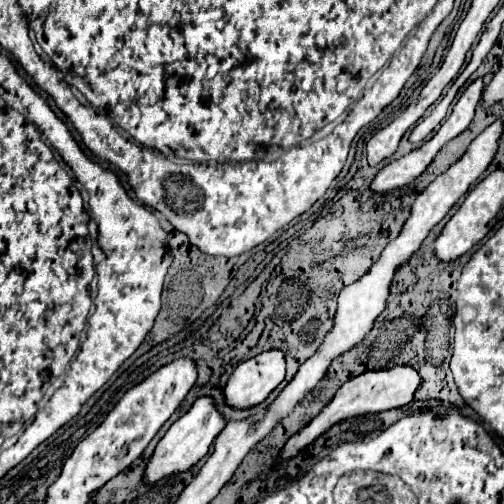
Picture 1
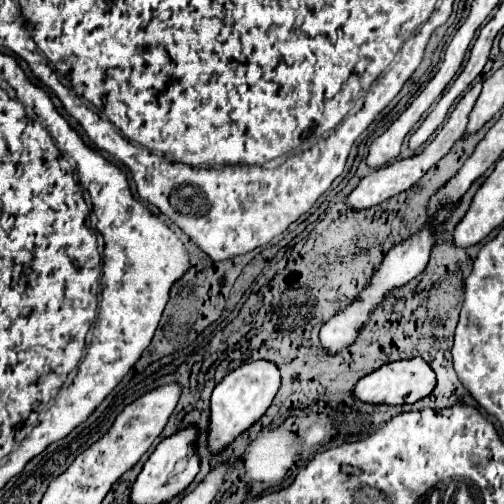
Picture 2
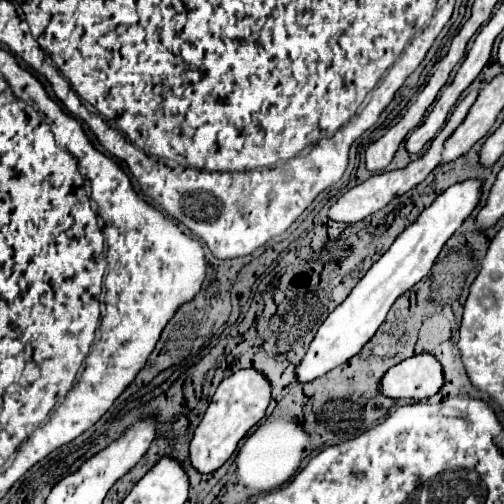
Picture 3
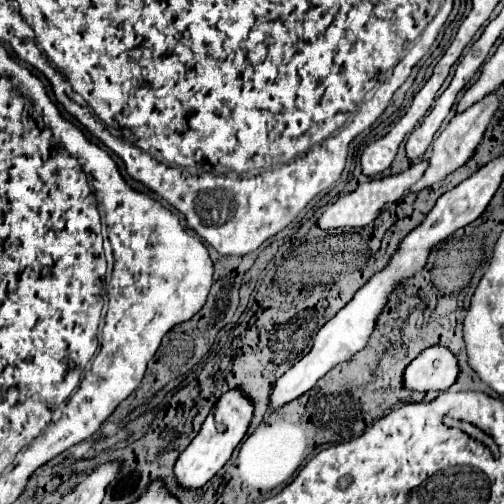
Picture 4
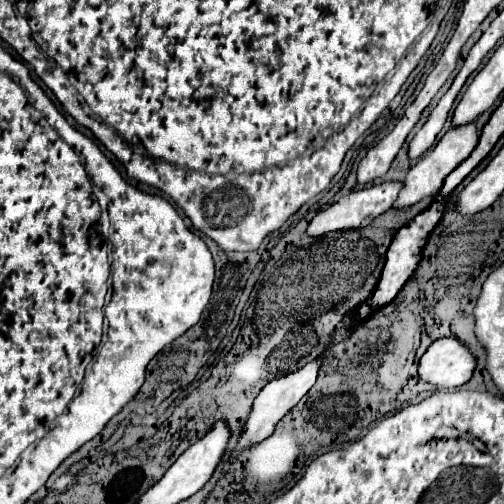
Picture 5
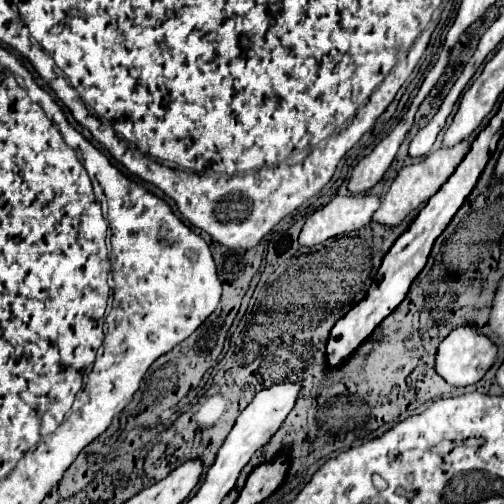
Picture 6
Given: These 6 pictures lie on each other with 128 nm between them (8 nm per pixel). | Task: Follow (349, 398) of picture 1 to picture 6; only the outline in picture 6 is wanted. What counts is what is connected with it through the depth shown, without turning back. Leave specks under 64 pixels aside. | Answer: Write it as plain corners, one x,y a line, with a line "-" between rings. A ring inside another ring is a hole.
460,326
450,332
448,338
442,340
436,356
436,372
450,384
464,388
470,384
476,384
484,378
484,374
490,370
490,366
496,362
498,346
486,338
482,332
474,330
472,326

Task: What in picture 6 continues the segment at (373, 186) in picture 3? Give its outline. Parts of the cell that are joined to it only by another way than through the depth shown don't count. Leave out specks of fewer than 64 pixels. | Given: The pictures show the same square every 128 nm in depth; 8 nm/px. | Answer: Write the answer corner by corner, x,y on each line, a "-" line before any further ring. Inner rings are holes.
336,196
324,208
316,210
300,232
300,246
316,246
330,236
360,230
380,206
378,196

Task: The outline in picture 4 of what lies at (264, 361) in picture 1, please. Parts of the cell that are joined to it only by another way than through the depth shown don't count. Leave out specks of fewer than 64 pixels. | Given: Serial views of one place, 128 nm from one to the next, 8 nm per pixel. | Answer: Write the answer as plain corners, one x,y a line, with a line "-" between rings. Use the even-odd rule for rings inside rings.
230,390
220,398
220,402
214,406
206,422
202,424
198,436
188,444
188,448
178,456
174,464
174,478
182,488
186,490
202,488
228,462
232,450
240,444
240,440
248,430
248,424
252,420
252,410
254,410
252,402
240,390

